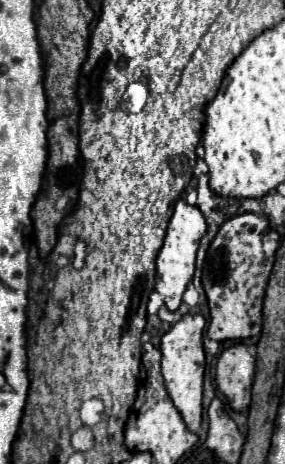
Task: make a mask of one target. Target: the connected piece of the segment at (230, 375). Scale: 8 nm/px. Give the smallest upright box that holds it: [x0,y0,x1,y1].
[216,343,256,413]

